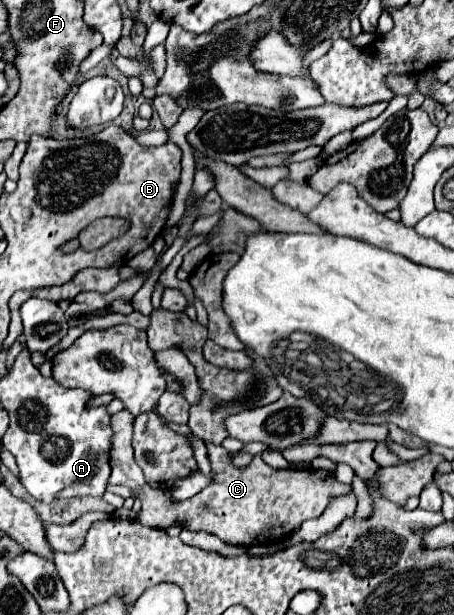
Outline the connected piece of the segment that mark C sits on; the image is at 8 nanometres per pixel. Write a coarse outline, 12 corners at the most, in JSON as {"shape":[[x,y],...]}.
{"shape":[[207,443],[215,479],[171,505],[145,483],[141,525],[177,519],[231,545],[281,539],[349,491],[333,473],[245,469]]}

